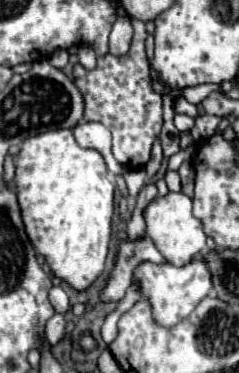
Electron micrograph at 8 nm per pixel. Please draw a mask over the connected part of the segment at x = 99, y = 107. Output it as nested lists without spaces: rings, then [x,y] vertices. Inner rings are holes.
[[[132,18],[134,40],[124,56],[104,56],[98,58],[94,70],[86,70],[82,64],[74,66],[74,78],[78,90],[84,94],[86,112],[84,120],[102,122],[112,130],[112,152],[118,162],[128,168],[140,168],[150,158],[152,142],[160,136],[162,130],[162,100],[160,94],[152,88],[150,64],[144,52],[146,26],[144,22]]]

